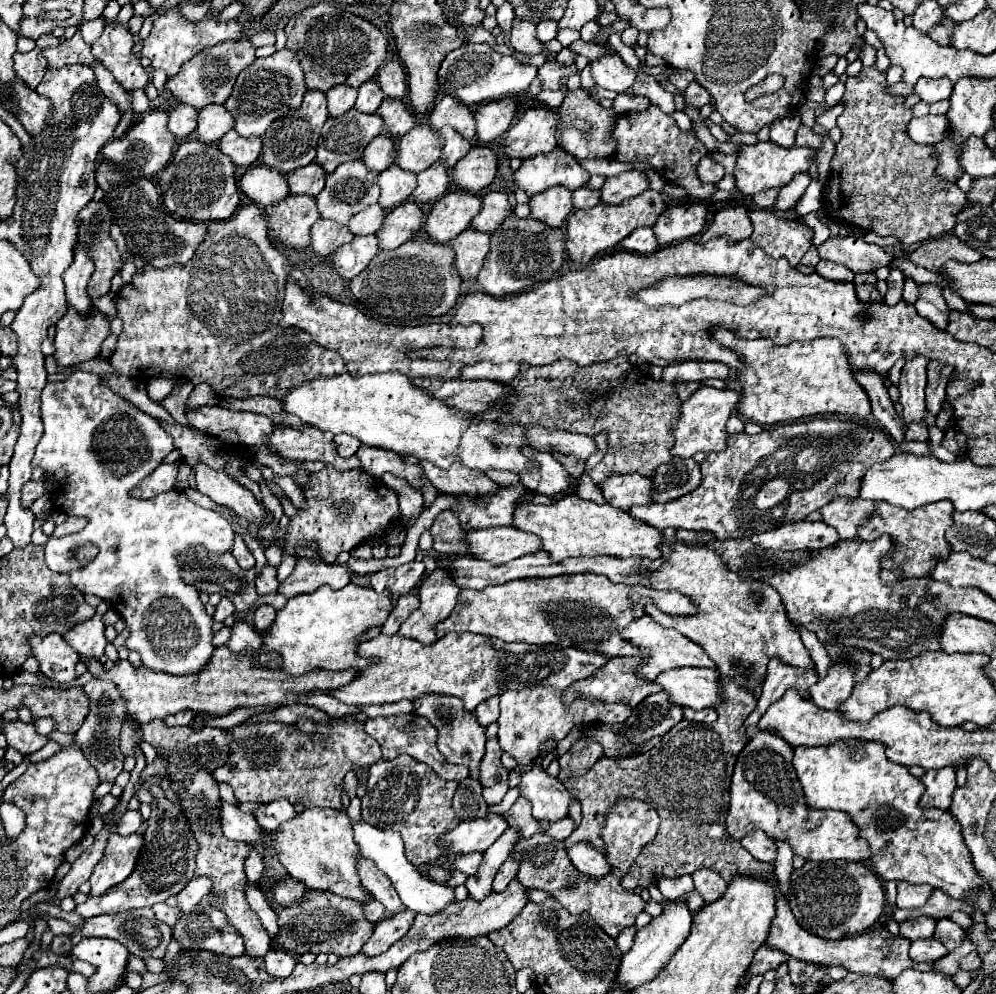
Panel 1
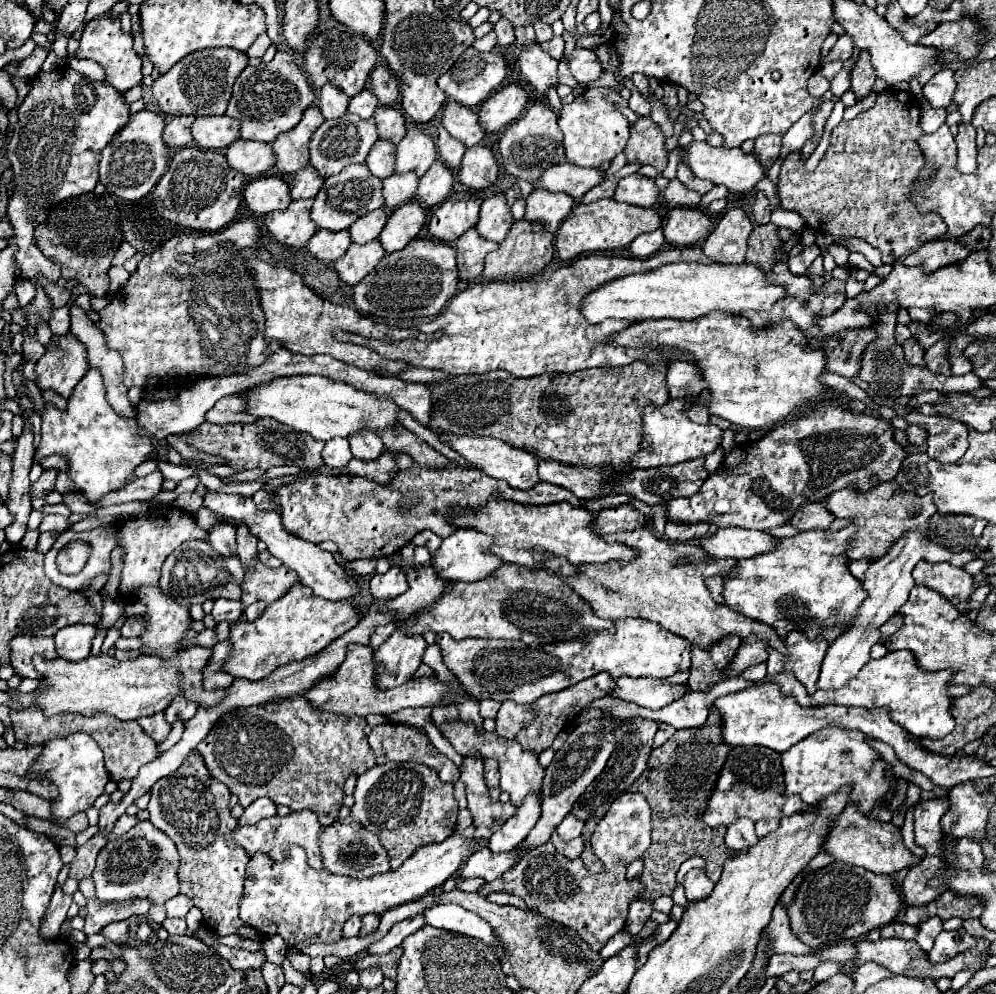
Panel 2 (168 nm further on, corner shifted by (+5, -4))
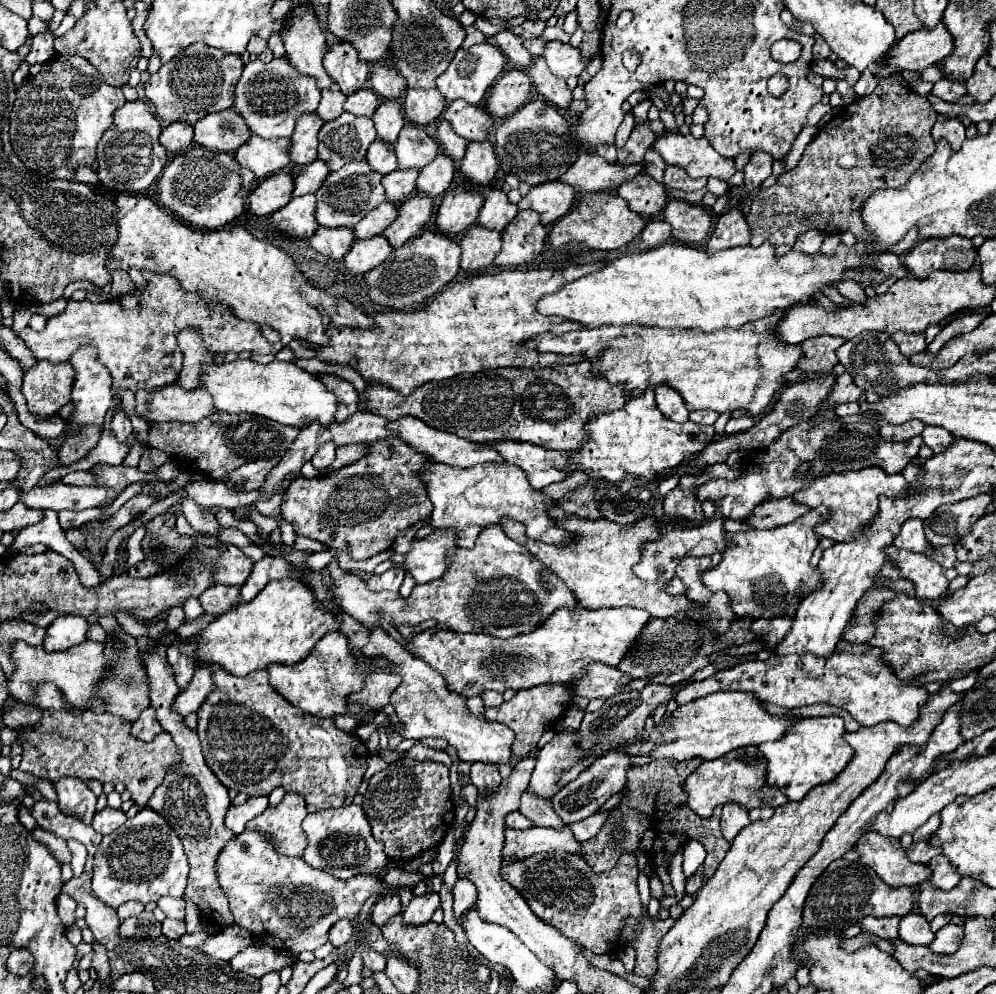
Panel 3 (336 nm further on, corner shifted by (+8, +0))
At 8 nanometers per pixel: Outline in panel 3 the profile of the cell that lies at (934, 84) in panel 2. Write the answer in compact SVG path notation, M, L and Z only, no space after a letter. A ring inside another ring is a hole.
M941 78L939 82L935 82L933 86L933 94L945 102L957 102L957 98L967 94L967 88L963 84L953 84L953 80L945 80Z

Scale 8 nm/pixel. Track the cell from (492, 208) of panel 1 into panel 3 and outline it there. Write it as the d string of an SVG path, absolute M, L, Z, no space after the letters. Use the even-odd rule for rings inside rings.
M489 190L477 222L485 228L501 232L515 218L515 214L517 214L517 206L509 202L503 190Z

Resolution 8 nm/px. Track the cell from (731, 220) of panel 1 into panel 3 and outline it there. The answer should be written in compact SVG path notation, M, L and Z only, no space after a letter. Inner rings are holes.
M729 210L719 216L719 222L707 240L707 252L713 254L717 250L747 246L747 244L749 244L749 226L743 212Z

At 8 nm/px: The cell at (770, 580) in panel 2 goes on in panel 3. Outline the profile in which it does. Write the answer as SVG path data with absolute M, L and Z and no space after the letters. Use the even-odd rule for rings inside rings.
M817 506L785 526L725 534L727 548L723 552L723 560L715 568L703 572L701 582L713 592L725 590L737 616L751 614L753 618L773 618L783 614L785 608L795 610L821 580L819 570L815 570L809 560L817 546L813 526L823 522L825 516L827 508Z

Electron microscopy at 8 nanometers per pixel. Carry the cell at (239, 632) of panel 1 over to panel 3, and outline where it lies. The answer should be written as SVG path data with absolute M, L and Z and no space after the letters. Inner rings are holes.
M199 666L195 668L195 674L193 674L193 680L187 684L187 688L183 688L175 702L173 702L173 712L181 714L181 716L187 716L191 712L197 712L197 708L203 704L205 696L213 690L213 680L209 676L209 668L205 666Z

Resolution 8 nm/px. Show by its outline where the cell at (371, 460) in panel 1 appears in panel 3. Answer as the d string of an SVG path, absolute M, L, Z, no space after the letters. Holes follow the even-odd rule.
M319 374L319 378L323 380L325 388L331 390L333 394L337 394L337 412L335 418L337 422L347 420L353 412L357 412L357 390L353 388L351 382L335 376L335 374Z

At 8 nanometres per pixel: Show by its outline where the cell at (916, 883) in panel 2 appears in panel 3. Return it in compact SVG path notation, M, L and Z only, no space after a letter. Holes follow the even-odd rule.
M939 854L929 862L929 868L933 870L933 876L929 878L937 888L941 890L951 890L959 880L961 874L953 868L953 864L947 860L947 856Z

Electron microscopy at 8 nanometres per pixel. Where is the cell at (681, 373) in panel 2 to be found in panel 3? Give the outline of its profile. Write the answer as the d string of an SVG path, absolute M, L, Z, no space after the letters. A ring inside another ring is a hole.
M661 384L661 388L655 388L655 404L663 412L663 416L667 416L673 422L689 420L689 410L685 408L681 394L673 392L673 388L665 388L663 384Z

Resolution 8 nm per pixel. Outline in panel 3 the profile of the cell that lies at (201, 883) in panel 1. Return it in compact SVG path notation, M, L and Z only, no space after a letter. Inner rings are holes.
M167 896L167 898L161 898L161 900L157 902L157 906L165 912L167 918L183 920L183 916L185 916L185 900L177 900L177 898Z

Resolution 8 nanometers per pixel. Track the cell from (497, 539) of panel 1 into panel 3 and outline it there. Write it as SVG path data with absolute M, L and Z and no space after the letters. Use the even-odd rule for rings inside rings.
M435 530L427 538L413 538L411 550L405 554L403 568L417 584L437 580L447 568L447 552L455 546L453 530Z

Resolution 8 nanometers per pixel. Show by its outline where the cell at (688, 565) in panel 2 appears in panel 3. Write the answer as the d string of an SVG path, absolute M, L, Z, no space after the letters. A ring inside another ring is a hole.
M507 516L501 518L499 526L511 540L523 544L549 572L553 572L561 578L565 582L565 586L575 594L577 604L581 604L581 608L597 610L597 608L633 606L633 608L643 608L651 616L657 616L657 618L673 616L679 610L689 610L689 608L701 610L701 606L691 602L687 596L667 594L663 590L667 582L645 584L631 570L635 560L641 558L641 544L645 544L645 540L657 538L653 518L645 518L637 526L631 526L631 528L623 528L621 524L607 522L603 518L601 520L599 518L587 520L587 518L579 518L579 516L555 518L555 526L565 528L573 538L571 544L563 544L563 546L553 546L553 544L545 544L545 542L527 538L525 526L509 520Z

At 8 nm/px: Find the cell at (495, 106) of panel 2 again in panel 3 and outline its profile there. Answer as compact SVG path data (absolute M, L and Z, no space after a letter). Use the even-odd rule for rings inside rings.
M523 70L505 72L497 84L491 88L487 98L487 110L493 118L505 118L517 112L529 98L531 80Z

